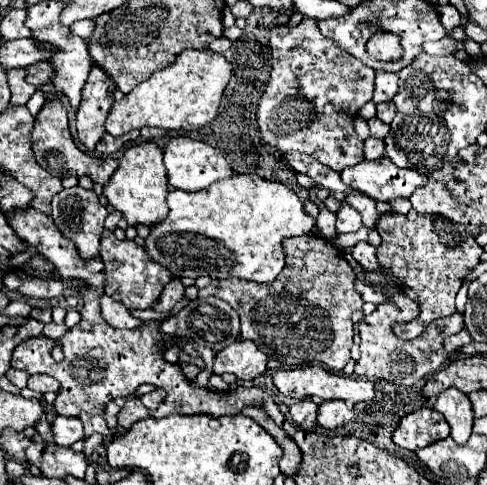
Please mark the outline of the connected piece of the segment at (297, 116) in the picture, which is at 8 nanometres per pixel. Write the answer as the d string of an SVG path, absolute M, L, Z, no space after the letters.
M304 17L302 23L300 23L298 27L294 27L294 29L286 29L284 25L272 27L272 31L270 31L270 49L272 49L270 81L268 81L266 89L264 89L262 99L258 101L258 125L260 125L260 133L262 133L264 141L266 141L268 145L276 147L276 149L282 151L282 153L286 153L286 151L308 153L308 155L312 155L314 159L318 159L322 165L328 165L330 169L334 169L334 171L338 171L338 173L340 173L344 167L348 167L348 165L362 163L362 161L364 161L364 143L362 143L362 141L358 139L358 135L356 135L354 119L356 119L360 107L372 99L372 93L374 93L374 69L366 67L366 65L360 63L358 59L352 59L352 55L348 55L346 51L340 51L340 47L336 47L336 45L332 43L332 39L326 39L326 37L320 33L316 21L314 21L314 19L308 19L308 17Z

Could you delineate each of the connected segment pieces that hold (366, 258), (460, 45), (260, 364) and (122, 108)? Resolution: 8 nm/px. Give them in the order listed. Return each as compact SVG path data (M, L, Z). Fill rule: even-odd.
M368 241L356 243L354 249L352 249L352 257L354 257L366 271L370 271L370 269L382 271L380 265L376 263L376 247L372 247Z
M444 37L440 41L430 41L430 43L424 43L424 53L428 55L452 55L454 51L458 49L464 49L464 41L456 41L452 37Z
M238 341L222 349L214 359L214 373L232 373L242 381L250 381L258 375L262 375L268 367L266 363L270 357L262 353L256 343L252 341Z
M184 49L176 57L174 63L164 67L162 71L156 71L152 77L142 81L134 91L130 91L122 101L116 101L112 105L112 111L108 113L108 119L106 119L106 131L110 135L114 135L114 137L120 137L124 133L130 133L132 129L142 129L144 125L160 127L160 129L166 129L166 131L200 129L200 127L208 125L216 117L218 105L220 105L220 97L222 97L230 77L232 77L232 65L230 65L230 61L224 55L210 53L210 51Z

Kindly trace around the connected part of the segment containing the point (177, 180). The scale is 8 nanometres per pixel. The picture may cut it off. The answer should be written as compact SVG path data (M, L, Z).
M184 135L172 137L164 149L164 165L168 171L168 183L172 189L182 189L182 191L200 191L210 187L214 181L232 177L232 165L226 161L226 157L212 145L204 141L196 141Z

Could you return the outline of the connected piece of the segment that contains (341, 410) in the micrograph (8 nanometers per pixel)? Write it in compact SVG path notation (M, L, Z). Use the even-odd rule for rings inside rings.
M322 401L318 409L318 423L334 431L338 427L344 427L352 419L352 407L344 401Z

